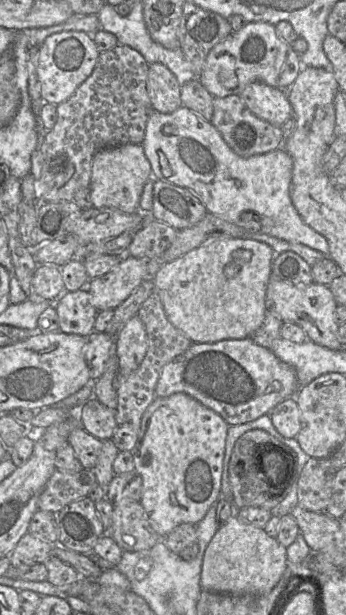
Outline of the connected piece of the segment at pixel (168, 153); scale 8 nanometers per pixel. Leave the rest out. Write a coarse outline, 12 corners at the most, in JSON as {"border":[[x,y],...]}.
{"border":[[183,105],[151,111],[156,178],[209,213],[329,255],[292,203],[282,147],[241,157]]}

